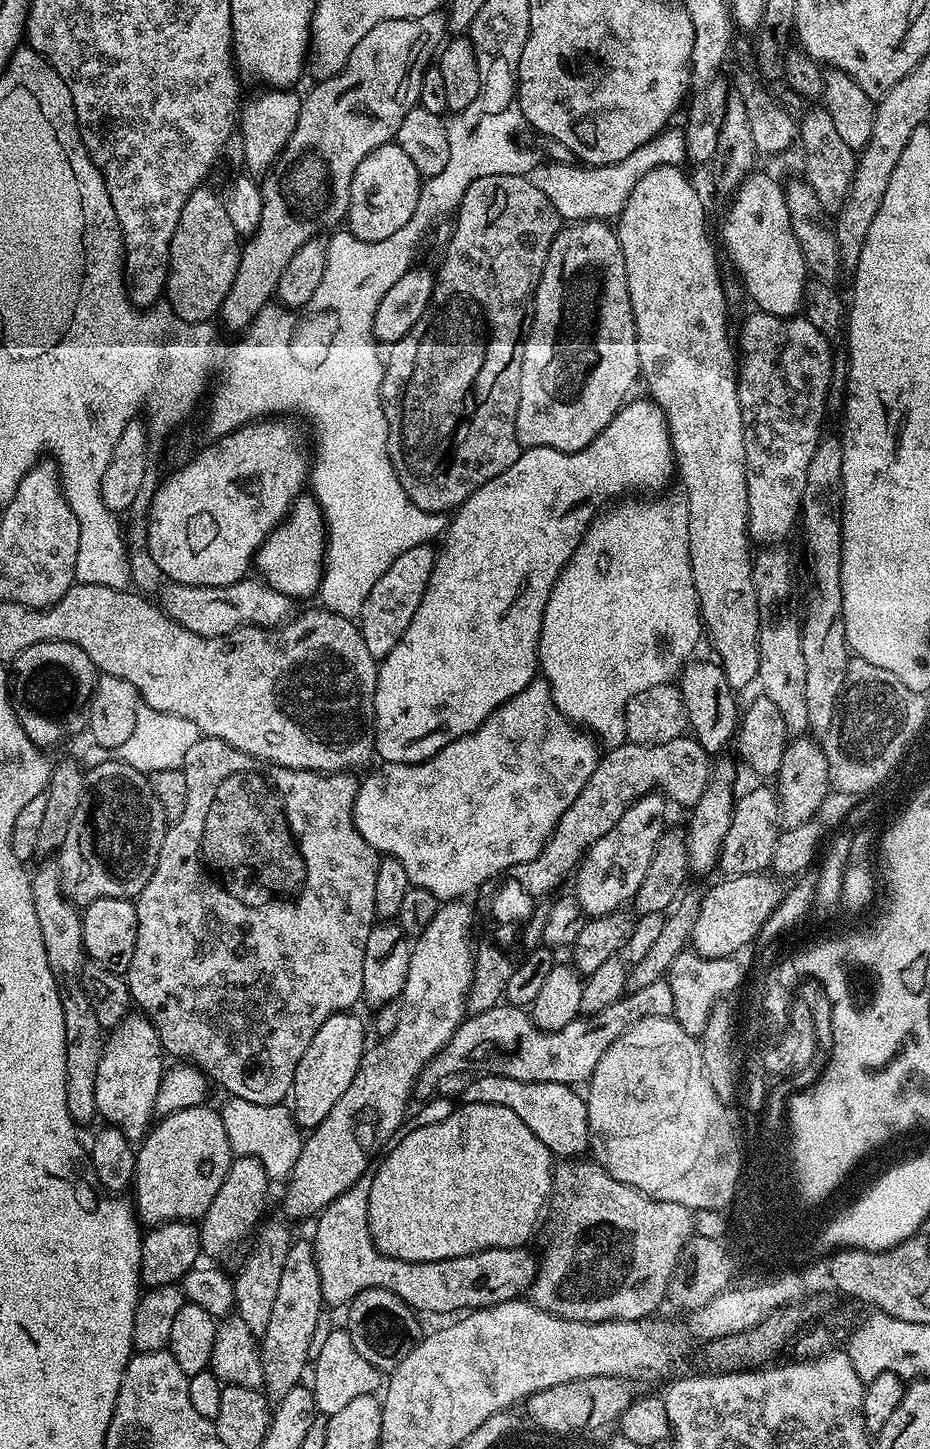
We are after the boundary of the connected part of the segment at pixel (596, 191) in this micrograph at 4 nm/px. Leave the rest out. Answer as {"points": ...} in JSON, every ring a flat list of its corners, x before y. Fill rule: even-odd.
{"points":[[675,128,664,129,659,135,644,143,628,154,620,162,593,166,574,166,564,164,561,160,548,160,537,163,529,172,529,180,542,194,546,195,563,221,579,222,582,220,610,220,619,217,625,208,625,202,634,186,649,172,650,169,662,165,681,167,686,161,686,146,683,131]]}

